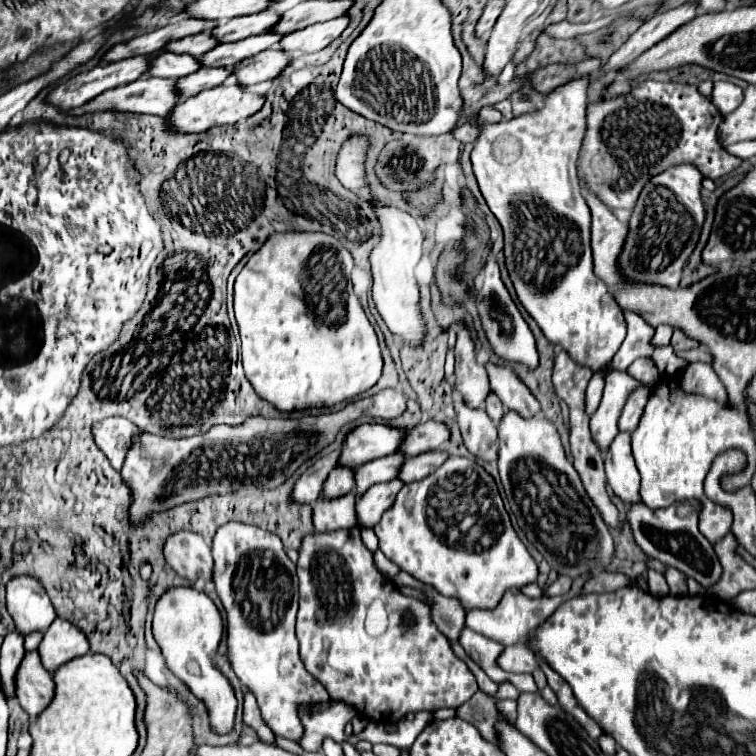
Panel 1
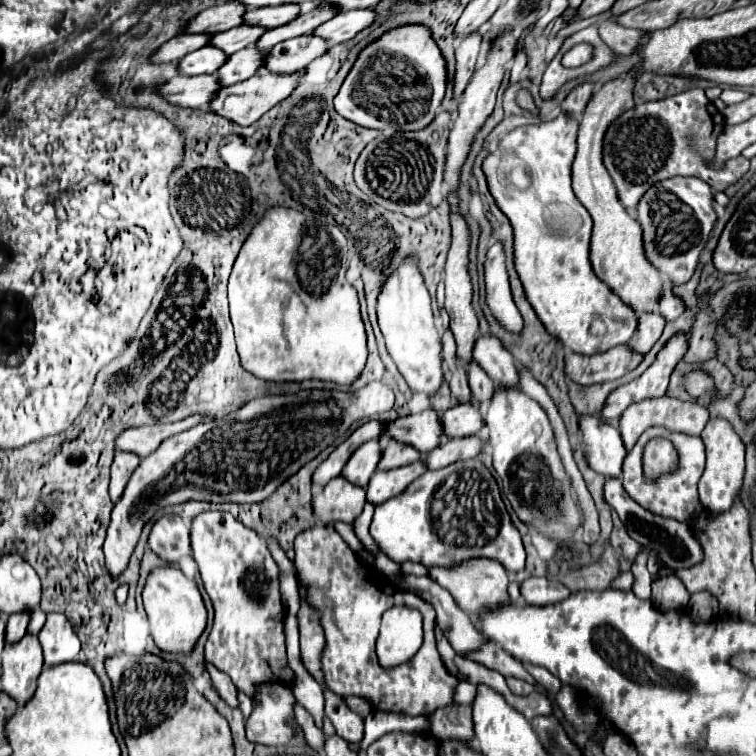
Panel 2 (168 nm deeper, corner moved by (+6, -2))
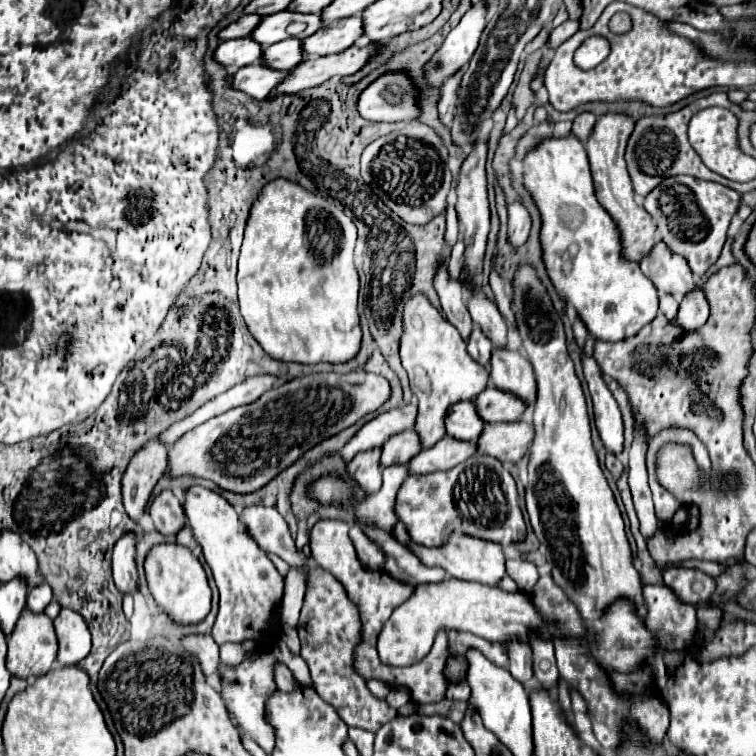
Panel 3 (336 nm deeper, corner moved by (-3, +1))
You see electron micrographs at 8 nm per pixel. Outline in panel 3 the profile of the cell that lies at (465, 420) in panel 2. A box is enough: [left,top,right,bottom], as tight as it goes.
[474,388,526,422]

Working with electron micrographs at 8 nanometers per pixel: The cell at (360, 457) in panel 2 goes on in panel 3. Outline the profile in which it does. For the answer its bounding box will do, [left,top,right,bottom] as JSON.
[380,430,420,468]

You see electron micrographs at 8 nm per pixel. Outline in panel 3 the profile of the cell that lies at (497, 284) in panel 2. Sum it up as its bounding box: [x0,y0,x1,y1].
[508,202,530,248]

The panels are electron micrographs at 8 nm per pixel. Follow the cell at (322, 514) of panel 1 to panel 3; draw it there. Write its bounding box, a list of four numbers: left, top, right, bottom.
[346,448,382,496]

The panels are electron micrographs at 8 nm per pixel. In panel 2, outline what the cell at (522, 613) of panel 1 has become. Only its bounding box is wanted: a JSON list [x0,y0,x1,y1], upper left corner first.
[429,559,509,615]

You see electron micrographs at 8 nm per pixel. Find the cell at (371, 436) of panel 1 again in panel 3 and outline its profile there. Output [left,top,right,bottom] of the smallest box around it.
[446,402,484,442]

